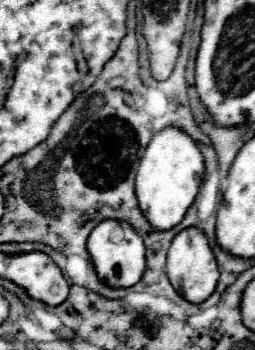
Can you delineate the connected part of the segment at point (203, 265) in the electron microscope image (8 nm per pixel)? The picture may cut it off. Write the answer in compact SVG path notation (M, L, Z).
M189 228L189 230L183 230L181 234L177 234L177 238L173 240L173 244L169 248L169 254L167 254L165 272L169 276L171 286L185 300L189 300L191 304L205 302L213 294L213 290L217 286L217 280L219 280L217 262L215 262L215 256L213 256L211 248L209 248L207 236L197 228Z

